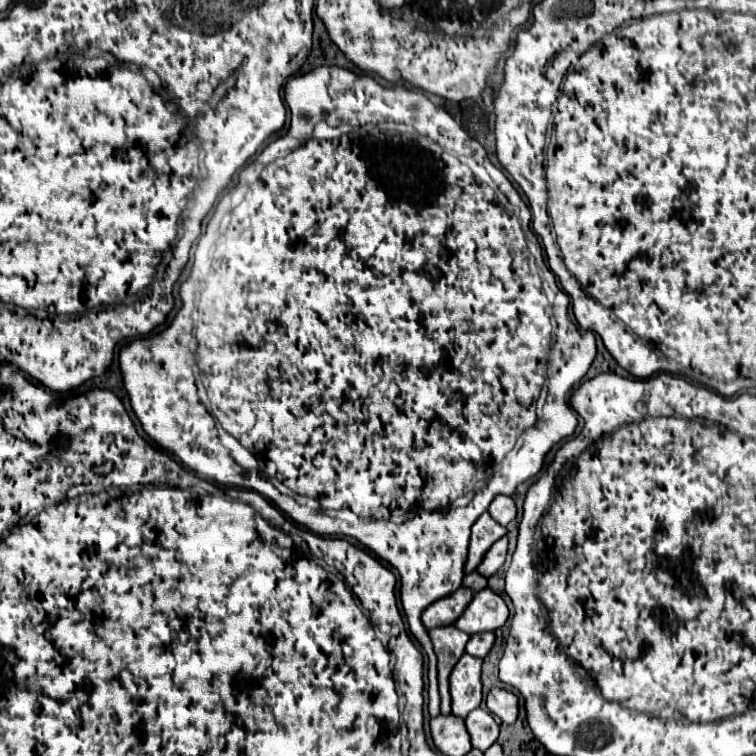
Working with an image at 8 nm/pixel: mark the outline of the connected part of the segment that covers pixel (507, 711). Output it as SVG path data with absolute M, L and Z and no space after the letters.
M492 688L486 696L488 710L506 724L514 724L518 718L518 698L502 688Z

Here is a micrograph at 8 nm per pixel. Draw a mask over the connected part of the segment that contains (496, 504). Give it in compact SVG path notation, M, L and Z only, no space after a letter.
M496 496L488 508L492 520L496 520L500 526L506 526L516 516L516 506L510 496Z

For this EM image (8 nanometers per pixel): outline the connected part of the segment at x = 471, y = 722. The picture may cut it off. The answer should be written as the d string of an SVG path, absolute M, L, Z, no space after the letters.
M476 708L466 716L466 728L472 738L472 746L482 752L486 752L486 748L490 748L498 738L496 720L492 718L490 712L482 708Z

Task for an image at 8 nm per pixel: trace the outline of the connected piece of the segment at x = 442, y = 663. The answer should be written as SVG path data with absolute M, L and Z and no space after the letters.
M440 626L430 630L430 638L434 644L434 652L438 656L438 688L440 688L440 712L450 714L450 692L448 692L448 676L454 664L464 654L464 646L468 642L468 634L460 632L456 626Z

